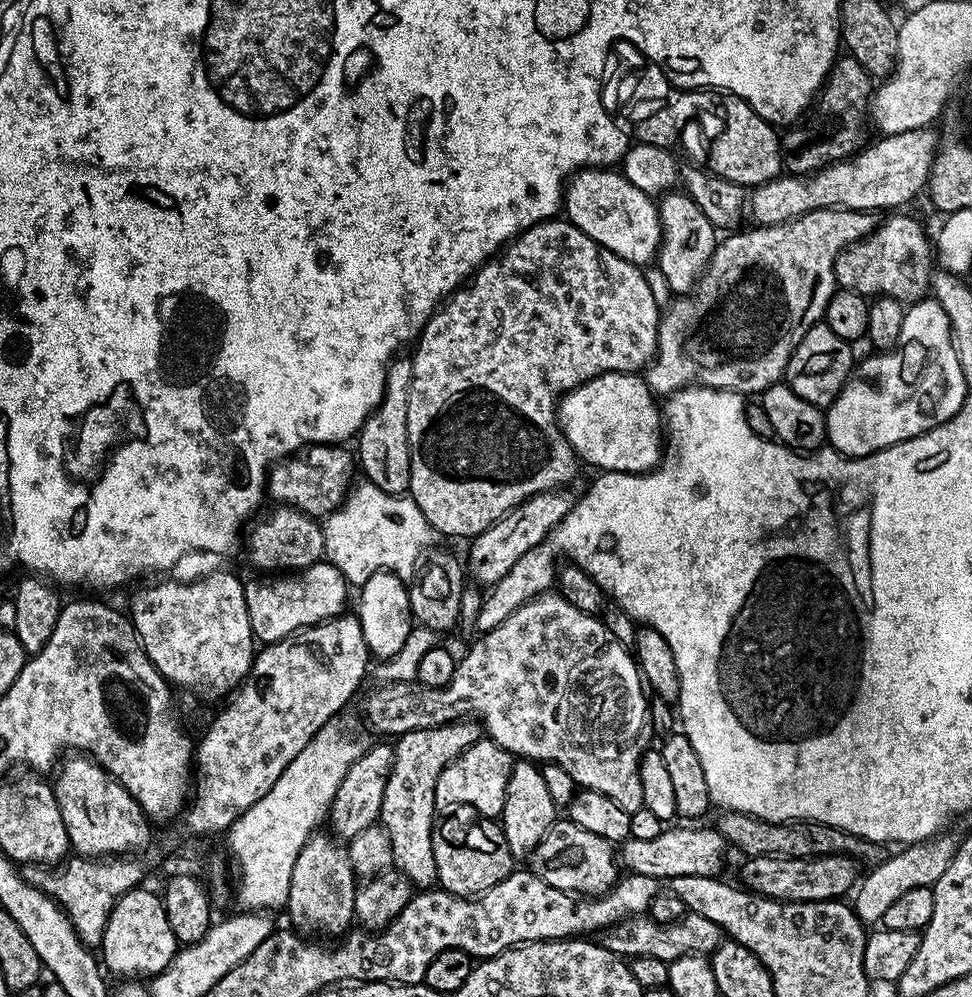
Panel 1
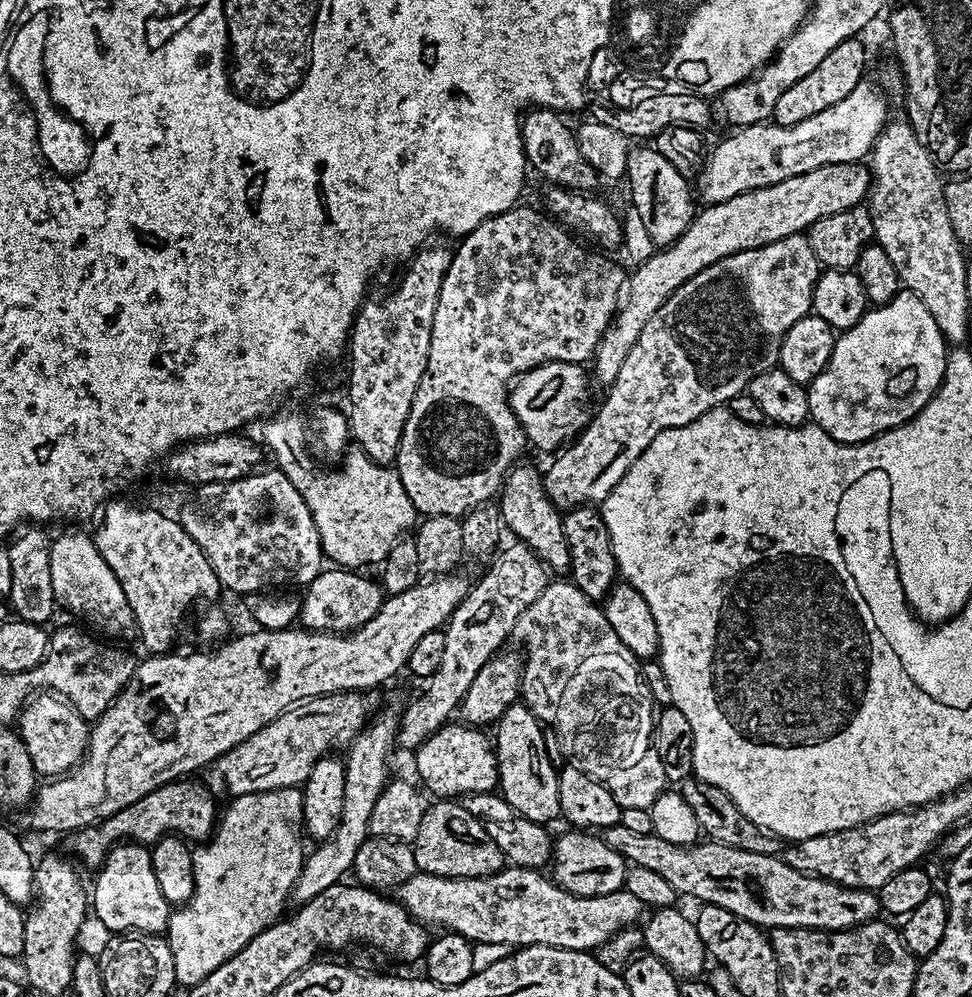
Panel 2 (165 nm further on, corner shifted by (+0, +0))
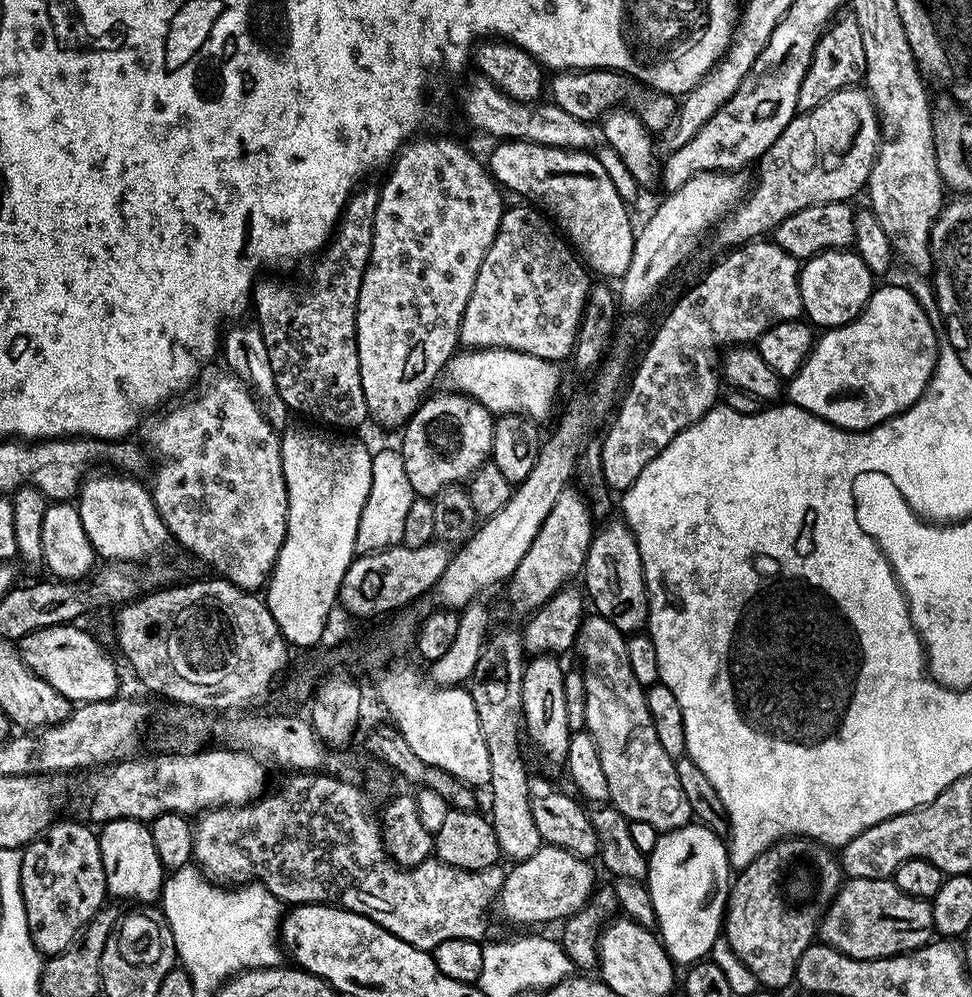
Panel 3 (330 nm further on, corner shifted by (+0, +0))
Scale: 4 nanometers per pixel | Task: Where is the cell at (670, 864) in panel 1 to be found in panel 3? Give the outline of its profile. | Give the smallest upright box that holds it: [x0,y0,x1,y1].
[495,844,598,924]

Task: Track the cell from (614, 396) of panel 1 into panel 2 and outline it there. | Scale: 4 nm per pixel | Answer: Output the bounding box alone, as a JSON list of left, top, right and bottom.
[510,360,590,453]

